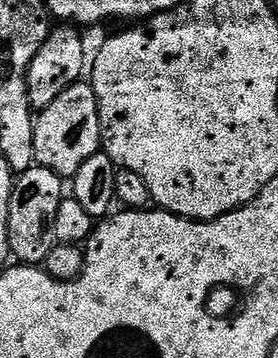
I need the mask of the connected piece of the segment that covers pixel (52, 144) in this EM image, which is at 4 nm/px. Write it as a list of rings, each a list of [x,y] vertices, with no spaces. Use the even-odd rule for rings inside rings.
[[[86,80],[61,91],[61,95],[57,95],[57,99],[49,103],[49,107],[38,110],[33,131],[35,164],[49,167],[49,171],[57,176],[64,179],[74,178],[75,173],[81,171],[81,163],[100,152],[102,144],[97,95]]]

